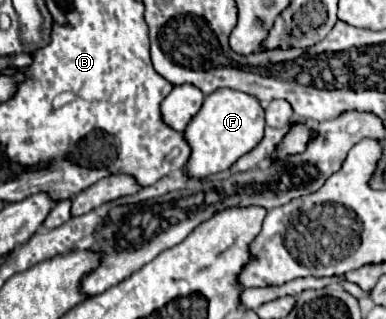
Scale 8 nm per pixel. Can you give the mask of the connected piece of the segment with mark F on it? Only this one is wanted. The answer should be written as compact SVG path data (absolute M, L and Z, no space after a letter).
M219 89L211 93L209 97L205 97L199 113L189 121L183 131L183 137L191 147L185 175L189 179L205 179L209 175L227 171L241 155L249 153L261 141L263 129L263 107L255 97L233 89Z

